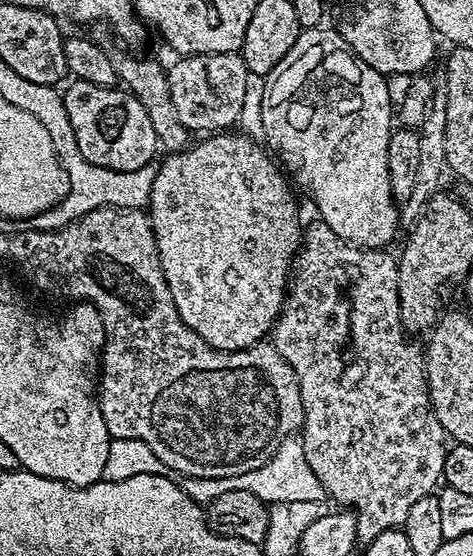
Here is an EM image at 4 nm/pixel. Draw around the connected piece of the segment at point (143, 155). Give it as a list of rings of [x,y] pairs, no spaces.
[[[77,81],[77,86],[72,86],[68,94],[63,95],[64,107],[68,113],[68,119],[72,122],[72,130],[76,133],[77,144],[90,164],[101,166],[104,169],[118,170],[122,173],[130,173],[140,169],[153,161],[152,153],[158,147],[156,136],[156,123],[150,120],[148,111],[143,109],[139,102],[129,101],[129,106],[118,99],[112,98],[112,90],[92,85],[89,82]]]

